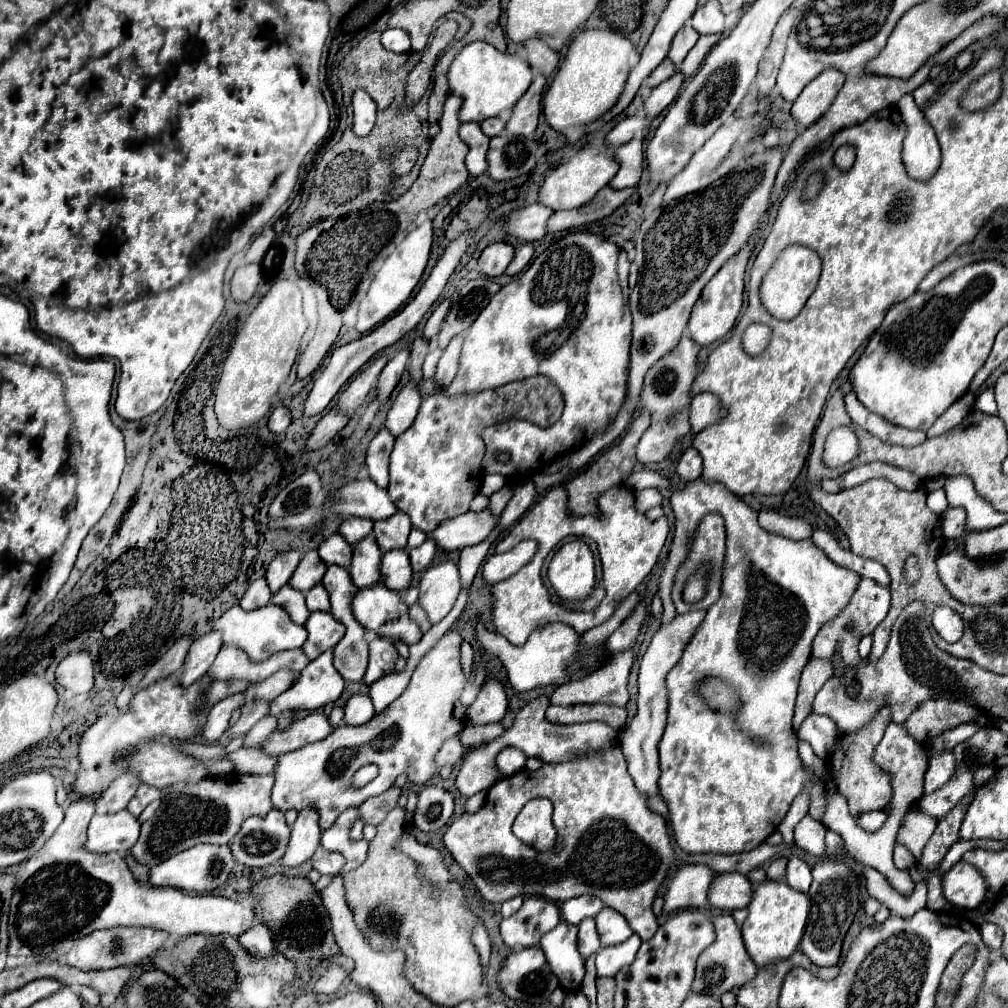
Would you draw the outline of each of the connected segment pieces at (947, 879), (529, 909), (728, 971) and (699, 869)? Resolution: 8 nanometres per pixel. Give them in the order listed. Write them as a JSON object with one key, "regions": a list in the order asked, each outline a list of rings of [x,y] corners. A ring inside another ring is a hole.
{"regions":[[[[958,861],[946,875],[944,875],[944,897],[954,907],[962,907],[974,911],[986,899],[986,883],[984,877],[968,863]]],[[[540,897],[524,899],[524,905],[500,923],[500,935],[510,949],[524,949],[538,945],[540,937],[560,923],[560,909],[556,903]]],[[[730,913],[716,915],[714,917],[714,929],[716,929],[716,941],[710,947],[706,947],[704,953],[700,953],[692,991],[712,995],[712,997],[720,997],[722,993],[732,991],[736,987],[742,987],[746,981],[754,979],[758,967],[750,959],[750,955],[748,955],[748,951],[744,947],[742,935],[740,935],[740,927],[736,925],[736,921],[734,921],[734,917]]],[[[684,865],[668,877],[664,893],[664,913],[686,907],[706,907],[706,891],[712,881],[712,871],[706,865]]]]}

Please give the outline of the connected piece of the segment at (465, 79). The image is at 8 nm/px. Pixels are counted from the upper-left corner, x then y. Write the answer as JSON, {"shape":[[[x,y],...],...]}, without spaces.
{"shape":[[[484,41],[466,45],[452,61],[448,71],[450,93],[462,97],[460,121],[482,123],[484,119],[498,117],[502,111],[512,109],[514,103],[524,95],[532,81],[532,71],[528,63],[516,55],[506,55]]]}

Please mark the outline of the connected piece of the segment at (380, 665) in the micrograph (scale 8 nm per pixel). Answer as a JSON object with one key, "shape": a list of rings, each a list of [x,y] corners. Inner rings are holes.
{"shape":[[[374,637],[368,643],[368,649],[370,649],[370,663],[368,663],[364,681],[366,685],[372,685],[374,681],[378,681],[380,677],[388,675],[394,669],[394,661],[398,659],[398,653],[392,641],[386,637]]]}

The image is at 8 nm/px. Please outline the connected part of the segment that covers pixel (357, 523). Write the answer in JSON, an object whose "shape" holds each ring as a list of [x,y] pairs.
{"shape":[[[348,517],[342,521],[338,527],[338,533],[348,541],[348,543],[358,543],[372,531],[372,521],[370,519],[360,519],[360,517]]]}

